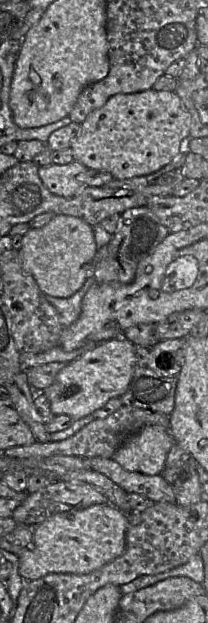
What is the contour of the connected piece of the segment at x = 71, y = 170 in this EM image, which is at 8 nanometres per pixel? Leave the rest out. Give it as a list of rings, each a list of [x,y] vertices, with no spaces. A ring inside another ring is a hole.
[[[78,161],[59,165],[50,164],[39,167],[39,176],[44,185],[55,195],[71,198],[85,186],[84,175],[89,170]]]

